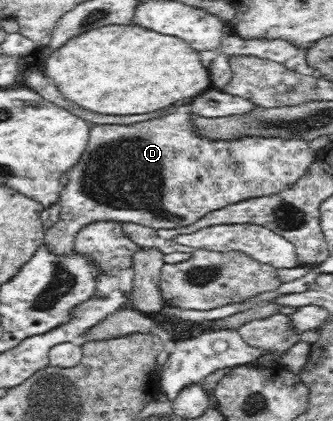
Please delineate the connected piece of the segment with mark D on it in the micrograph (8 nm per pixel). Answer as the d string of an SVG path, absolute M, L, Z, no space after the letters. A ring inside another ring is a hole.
M174 112L162 118L155 118L131 125L102 124L90 130L90 142L74 168L68 171L68 182L61 188L59 223L46 233L46 243L52 252L59 255L73 251L73 244L79 232L90 223L114 220L118 223L142 224L158 230L182 228L198 222L209 212L250 198L268 196L288 188L316 156L304 139L281 139L247 136L235 141L212 141L194 129L194 114ZM142 212L160 213L168 218L138 218Z

